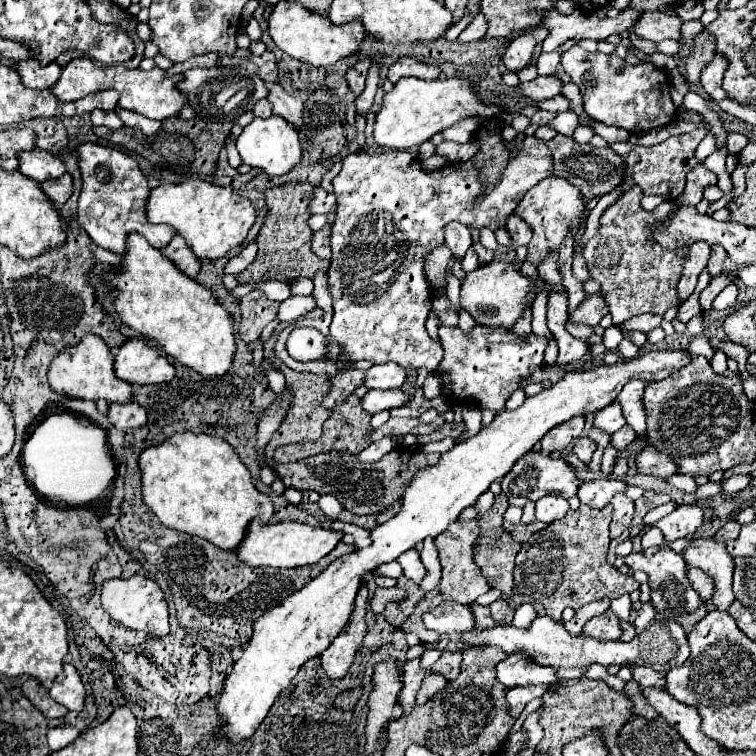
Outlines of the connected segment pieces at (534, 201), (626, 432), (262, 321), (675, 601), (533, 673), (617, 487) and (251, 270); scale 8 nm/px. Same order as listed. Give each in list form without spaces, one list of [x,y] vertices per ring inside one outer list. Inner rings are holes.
[[[551,175],[531,187],[515,209],[515,215],[519,215],[533,229],[533,239],[527,245],[527,261],[537,267],[545,257],[549,257],[549,253],[559,251],[559,245],[565,241],[565,237],[575,239],[581,229],[585,209],[587,201],[583,199],[581,191],[565,179]]]
[[[621,427],[619,431],[615,431],[613,435],[611,435],[611,445],[619,451],[619,449],[623,449],[623,447],[627,447],[633,439],[635,439],[637,435],[635,435],[635,431],[631,429],[631,427]]]
[[[253,289],[239,301],[241,321],[239,321],[239,337],[243,343],[251,345],[259,339],[265,325],[269,325],[277,317],[279,301],[267,299],[261,289]]]
[[[635,547],[631,555],[625,557],[625,563],[637,571],[645,571],[649,575],[649,587],[651,587],[651,601],[653,601],[653,607],[659,611],[659,613],[691,613],[695,609],[701,607],[701,597],[699,593],[693,589],[689,577],[687,577],[687,563],[683,561],[683,557],[675,551],[671,551],[669,547],[661,547],[653,557],[645,557],[643,555],[643,549]]]
[[[507,657],[501,663],[497,663],[495,667],[497,673],[497,681],[503,683],[503,687],[513,689],[519,685],[531,685],[531,683],[555,683],[559,681],[559,677],[555,677],[555,673],[547,667],[541,665],[533,665],[529,657]]]
[[[595,479],[595,481],[585,481],[577,489],[577,497],[581,503],[589,507],[605,507],[611,497],[619,491],[625,491],[627,483],[621,479]]]
[[[289,181],[281,183],[275,187],[269,187],[263,191],[265,195],[265,205],[267,205],[267,217],[263,221],[263,227],[255,239],[259,251],[255,261],[241,271],[237,281],[243,283],[261,283],[269,279],[277,279],[283,283],[291,283],[299,277],[313,277],[317,271],[327,271],[329,261],[319,259],[317,255],[311,253],[311,229],[307,227],[309,219],[309,195],[311,195],[311,185],[309,183],[299,183],[299,181]]]

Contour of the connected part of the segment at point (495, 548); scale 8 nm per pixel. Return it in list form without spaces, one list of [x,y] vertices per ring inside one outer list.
[[[497,495],[495,497],[495,503],[491,505],[491,509],[485,513],[485,523],[479,523],[479,539],[477,539],[477,545],[475,545],[475,561],[477,565],[481,567],[483,571],[483,577],[489,581],[491,587],[499,589],[505,599],[509,601],[509,605],[513,605],[513,609],[517,609],[521,603],[513,603],[513,567],[515,567],[515,557],[521,549],[521,543],[513,541],[511,535],[503,529],[503,513],[507,511],[509,503],[507,503],[507,497],[505,495]]]

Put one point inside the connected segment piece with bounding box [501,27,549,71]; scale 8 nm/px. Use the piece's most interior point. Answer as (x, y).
(518, 54)

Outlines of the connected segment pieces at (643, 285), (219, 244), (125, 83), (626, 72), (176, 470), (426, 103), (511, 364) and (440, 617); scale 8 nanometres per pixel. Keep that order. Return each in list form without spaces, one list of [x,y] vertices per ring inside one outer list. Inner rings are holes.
[[[631,185],[631,189],[625,191],[615,205],[607,207],[607,211],[601,215],[599,233],[583,247],[589,275],[601,285],[601,297],[609,305],[615,327],[621,327],[631,317],[643,313],[663,315],[669,307],[679,305],[677,281],[681,277],[683,261],[675,255],[675,251],[661,249],[659,245],[653,245],[649,237],[645,237],[645,221],[653,221],[653,217],[665,217],[665,213],[677,205],[673,201],[663,201],[657,209],[645,211],[641,207],[641,197],[641,187]]]
[[[189,179],[177,185],[159,185],[147,197],[147,219],[151,223],[165,223],[185,237],[189,249],[201,259],[219,259],[237,247],[255,221],[255,209],[249,199],[235,195],[231,187],[219,187],[201,179]]]
[[[77,57],[63,67],[57,85],[53,85],[49,89],[61,103],[77,101],[95,91],[115,89],[119,93],[121,109],[129,109],[129,111],[141,113],[149,119],[161,121],[165,117],[179,115],[181,107],[187,103],[187,97],[175,89],[177,81],[179,81],[179,77],[165,77],[165,73],[157,67],[151,71],[143,71],[143,69],[127,69],[123,65],[97,65],[95,61],[91,61],[87,57]]]
[[[569,49],[561,57],[561,65],[571,81],[581,89],[585,113],[605,125],[617,125],[629,133],[645,133],[669,125],[675,119],[675,105],[671,103],[671,85],[663,69],[651,63],[627,65],[617,55],[587,53],[585,49]]]
[[[175,433],[173,437],[165,439],[159,445],[151,445],[141,451],[139,455],[139,469],[141,469],[141,493],[145,505],[157,515],[157,519],[175,531],[189,533],[203,537],[211,543],[215,543],[221,549],[235,549],[241,541],[241,537],[247,531],[247,525],[251,519],[259,517],[261,523],[269,523],[273,515],[273,503],[269,495],[263,495],[255,489],[251,483],[251,475],[225,441],[221,437],[205,435],[205,433]]]
[[[401,77],[383,97],[383,107],[375,115],[373,137],[377,145],[387,149],[411,149],[435,133],[441,133],[445,127],[455,125],[459,119],[479,115],[481,111],[483,103],[475,97],[469,81],[465,79],[423,81],[417,77]]]
[[[441,325],[439,327],[439,339],[441,339],[441,345],[445,349],[445,357],[437,367],[437,373],[441,375],[441,397],[445,401],[451,401],[451,403],[453,403],[453,399],[473,401],[473,403],[477,403],[477,407],[489,409],[495,415],[503,411],[505,401],[511,397],[511,393],[521,387],[523,377],[527,377],[531,371],[535,371],[543,365],[543,353],[549,345],[549,337],[545,337],[545,335],[529,333],[527,337],[519,337],[513,333],[513,329],[487,327],[487,325],[475,325],[469,333],[461,331],[459,327]]]
[[[443,601],[435,609],[427,611],[423,615],[423,623],[425,623],[427,629],[437,631],[441,635],[459,633],[459,631],[475,627],[473,615],[469,613],[467,605],[461,605],[461,603],[455,603],[455,601]]]

